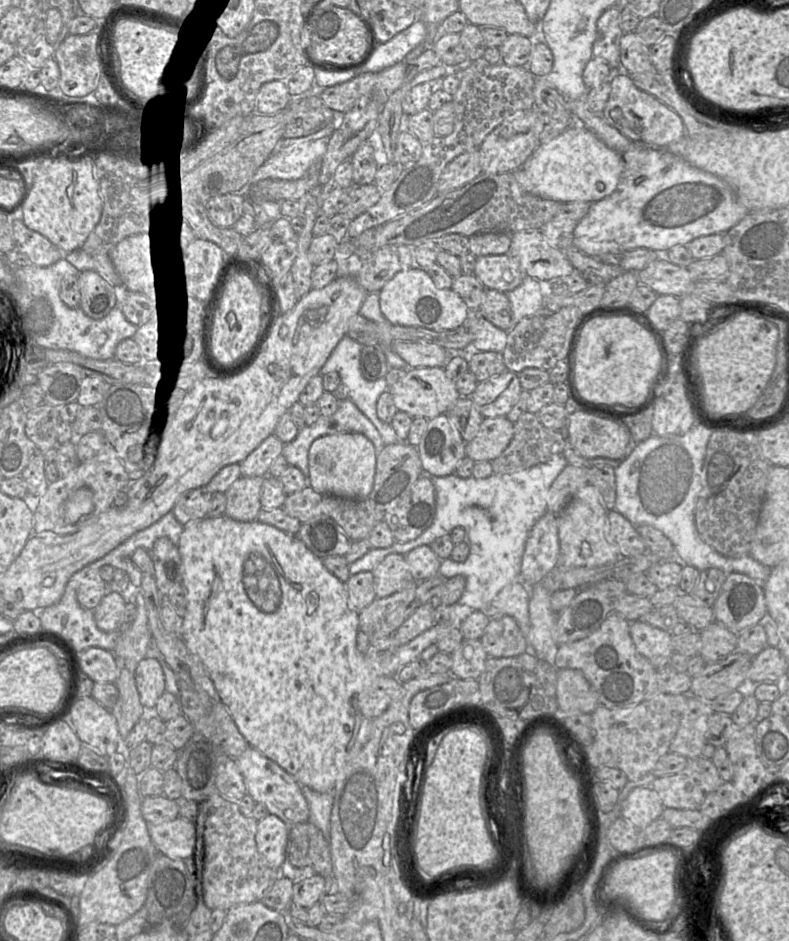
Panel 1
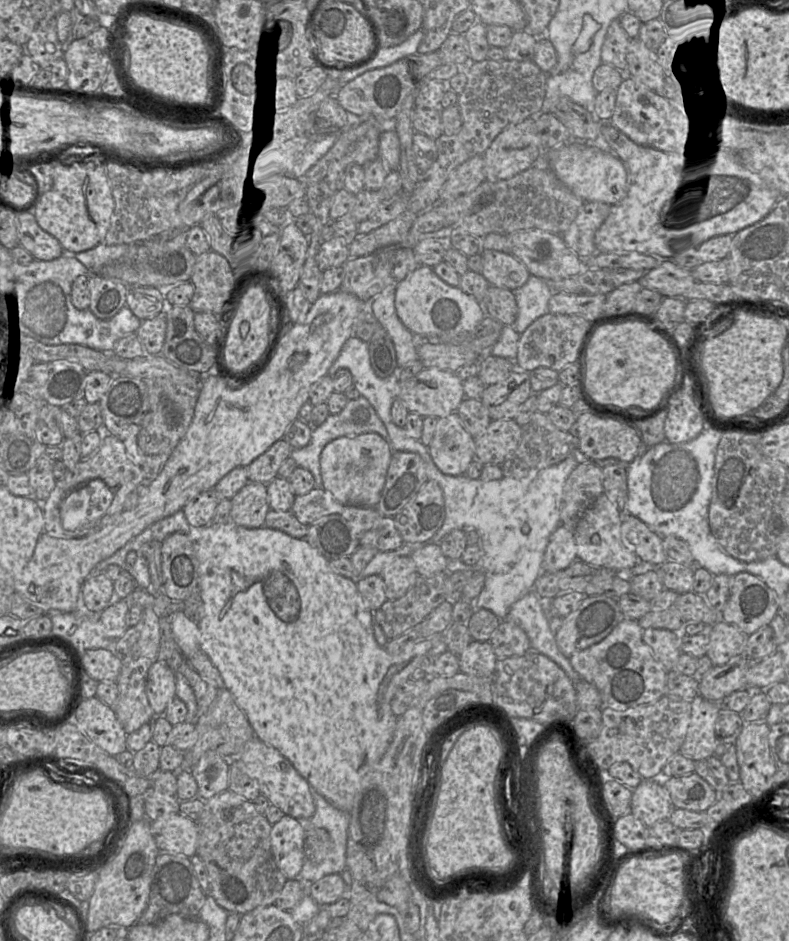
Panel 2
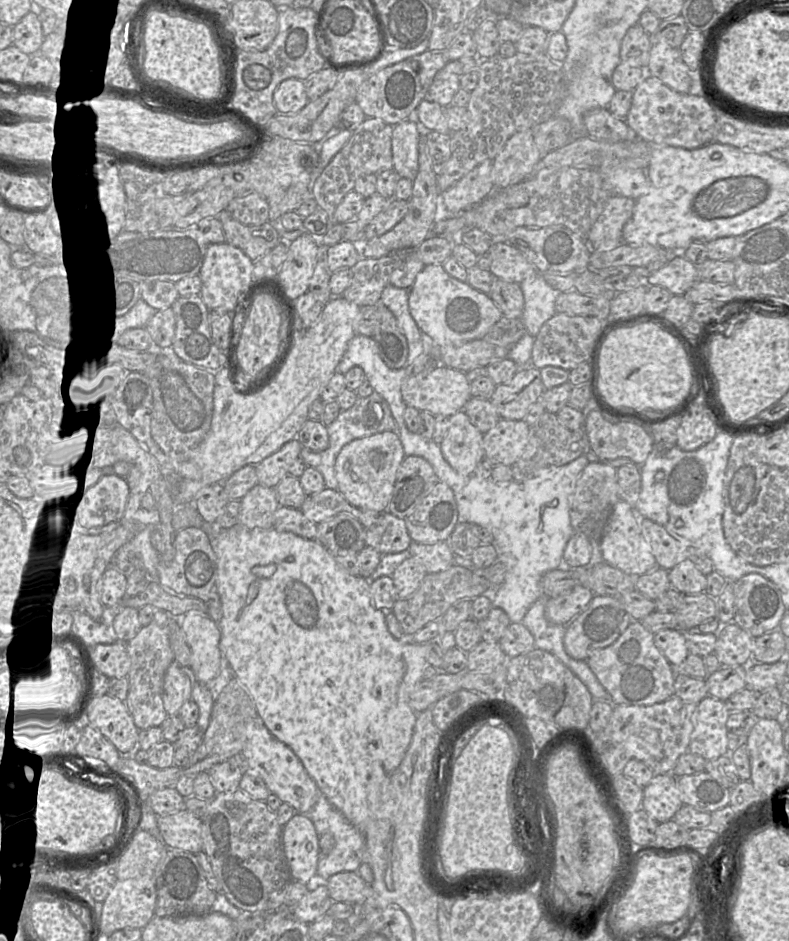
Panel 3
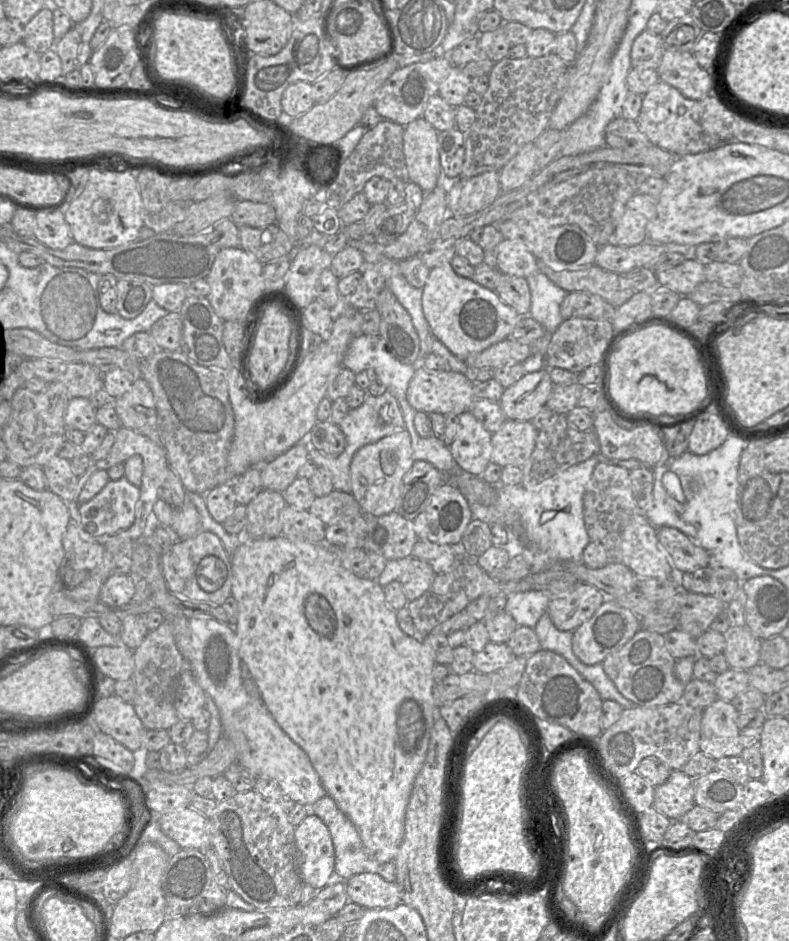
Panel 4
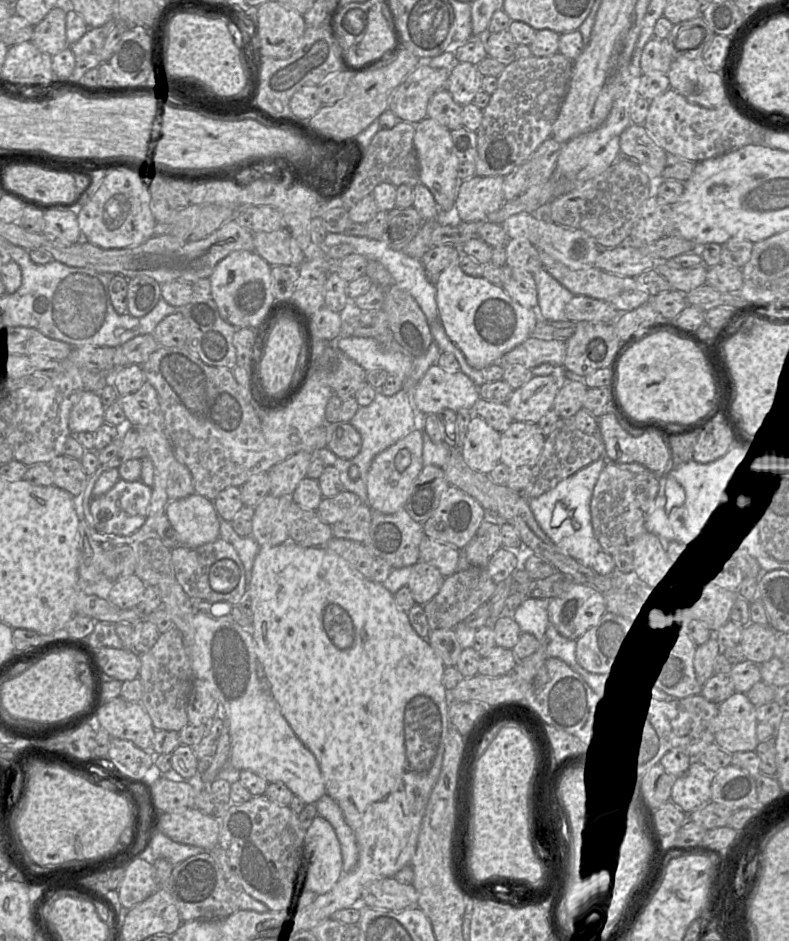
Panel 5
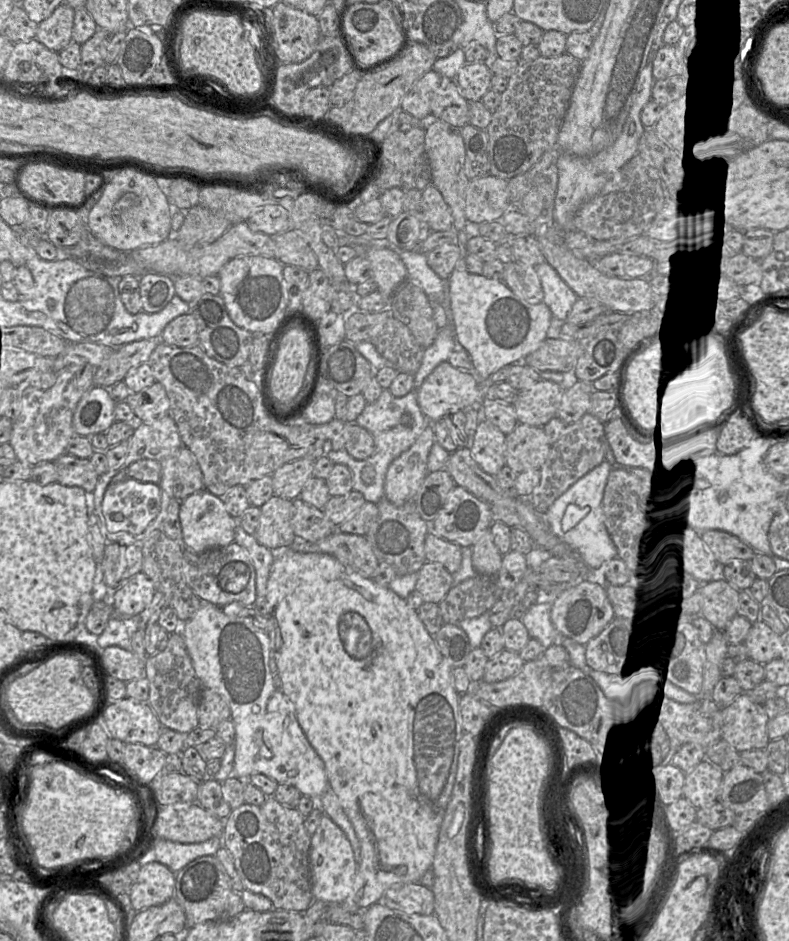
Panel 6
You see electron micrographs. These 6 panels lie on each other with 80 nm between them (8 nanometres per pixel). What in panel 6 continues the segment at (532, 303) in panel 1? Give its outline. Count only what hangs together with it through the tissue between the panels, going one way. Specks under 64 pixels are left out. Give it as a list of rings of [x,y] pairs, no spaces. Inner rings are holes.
[[[546,261],[535,268],[544,293],[543,302],[556,322],[565,321],[578,296]]]

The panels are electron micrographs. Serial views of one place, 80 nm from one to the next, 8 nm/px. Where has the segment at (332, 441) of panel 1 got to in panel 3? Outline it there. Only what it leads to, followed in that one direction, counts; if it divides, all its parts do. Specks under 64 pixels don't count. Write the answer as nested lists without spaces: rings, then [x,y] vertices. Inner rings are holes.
[[[395,432],[352,440],[342,447],[335,460],[337,491],[359,509],[384,513],[392,497],[397,470],[405,457],[401,440]]]

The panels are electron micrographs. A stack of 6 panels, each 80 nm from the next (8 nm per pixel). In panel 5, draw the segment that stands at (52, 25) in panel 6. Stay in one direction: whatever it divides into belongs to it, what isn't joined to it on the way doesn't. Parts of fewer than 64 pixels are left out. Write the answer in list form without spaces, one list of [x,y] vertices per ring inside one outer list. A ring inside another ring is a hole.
[[[58,5],[33,27],[31,42],[42,52],[51,56],[68,47],[66,37],[67,6]]]

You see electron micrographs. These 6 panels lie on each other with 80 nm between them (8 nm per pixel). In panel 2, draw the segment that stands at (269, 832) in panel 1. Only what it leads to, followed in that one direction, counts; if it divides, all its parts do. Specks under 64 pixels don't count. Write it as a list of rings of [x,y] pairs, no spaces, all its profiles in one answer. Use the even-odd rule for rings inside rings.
[[[285,815],[272,825],[272,854],[287,879],[298,879],[305,861],[304,841],[305,831],[299,820]]]

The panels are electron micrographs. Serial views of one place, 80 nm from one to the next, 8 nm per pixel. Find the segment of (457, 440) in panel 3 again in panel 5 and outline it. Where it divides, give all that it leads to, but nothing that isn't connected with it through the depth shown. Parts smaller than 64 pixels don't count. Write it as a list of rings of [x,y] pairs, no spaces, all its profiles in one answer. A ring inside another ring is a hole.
[[[473,416],[459,451],[473,470],[487,474],[500,462],[501,433],[479,416]]]

